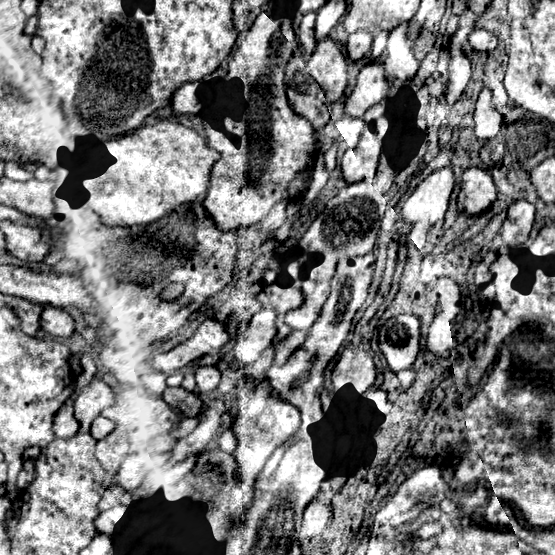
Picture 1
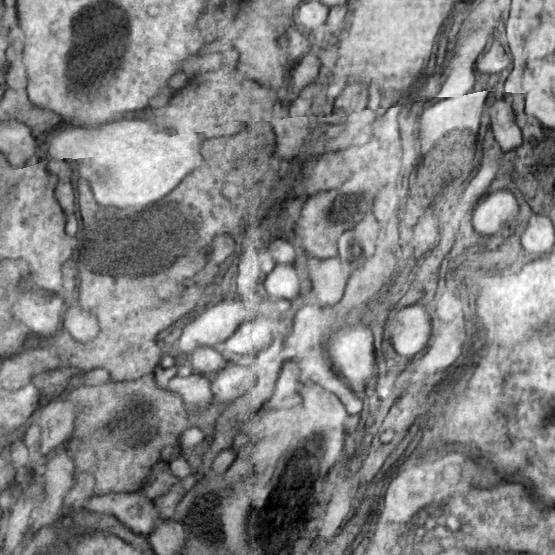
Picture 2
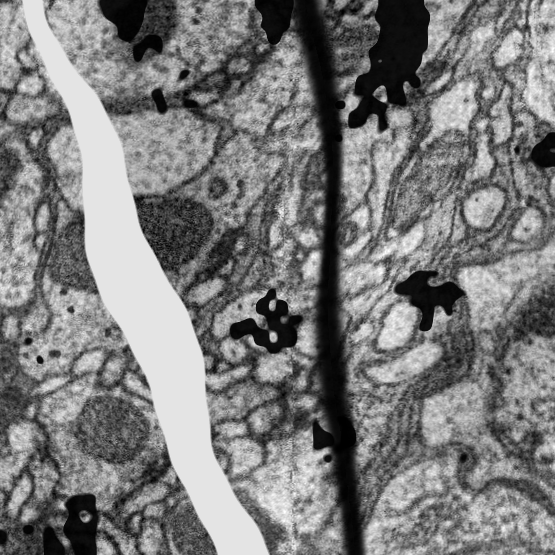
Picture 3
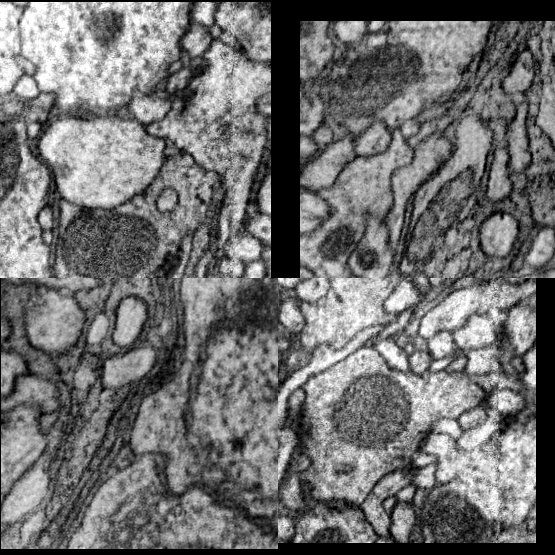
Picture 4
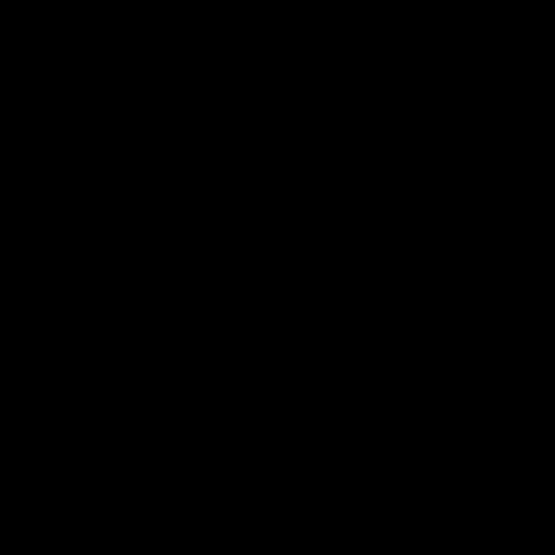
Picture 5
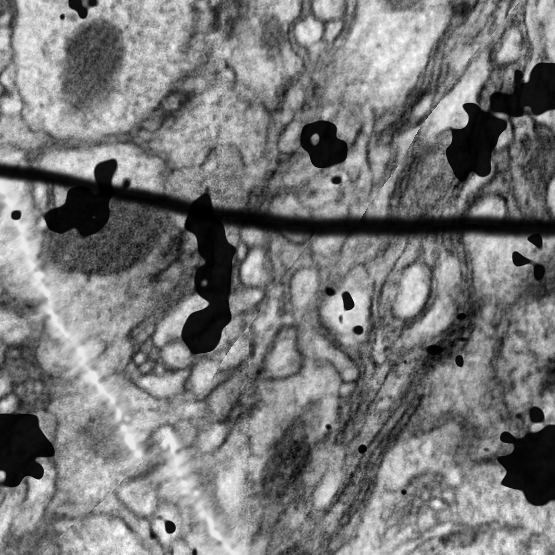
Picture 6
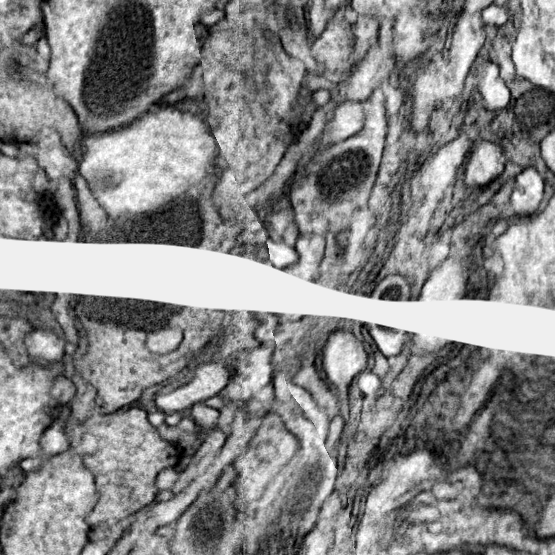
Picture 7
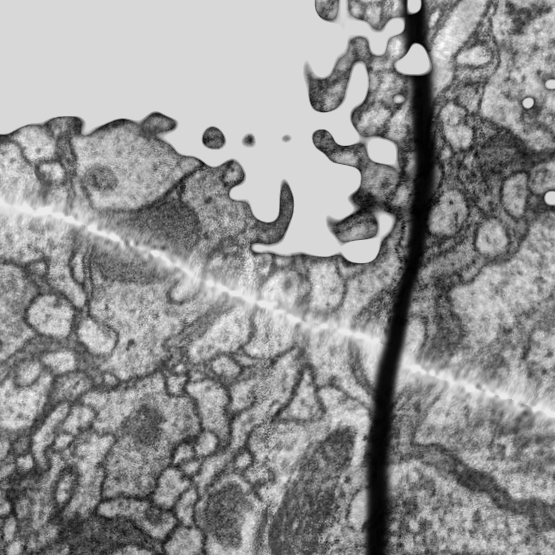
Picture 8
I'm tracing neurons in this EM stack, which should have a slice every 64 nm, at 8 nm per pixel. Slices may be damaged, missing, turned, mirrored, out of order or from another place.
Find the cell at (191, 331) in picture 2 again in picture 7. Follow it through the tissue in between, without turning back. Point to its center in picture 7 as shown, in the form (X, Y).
(211, 379)

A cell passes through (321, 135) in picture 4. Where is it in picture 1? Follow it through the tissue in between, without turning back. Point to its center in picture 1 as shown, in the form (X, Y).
(328, 66)

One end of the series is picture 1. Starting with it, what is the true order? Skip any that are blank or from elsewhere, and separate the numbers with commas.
1, 7, 8, 2, 6, 3, 4

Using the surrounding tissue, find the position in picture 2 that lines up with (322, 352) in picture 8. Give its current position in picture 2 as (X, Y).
(301, 348)

